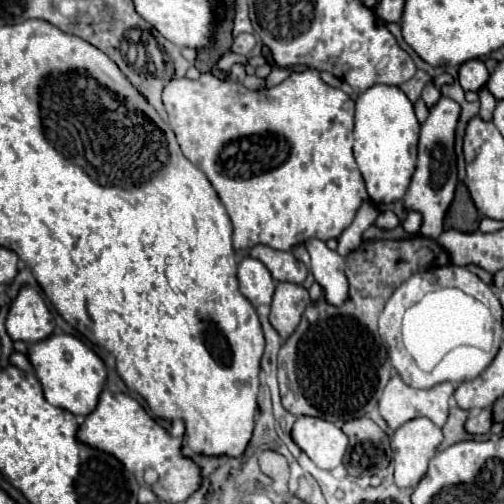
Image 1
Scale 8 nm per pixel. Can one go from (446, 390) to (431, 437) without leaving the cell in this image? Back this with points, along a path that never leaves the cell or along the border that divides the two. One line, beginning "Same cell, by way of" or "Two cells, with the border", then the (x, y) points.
Two cells, with the border (397, 429), (407, 423), (407, 421), (417, 417), (427, 417), (437, 427), (442, 428)

